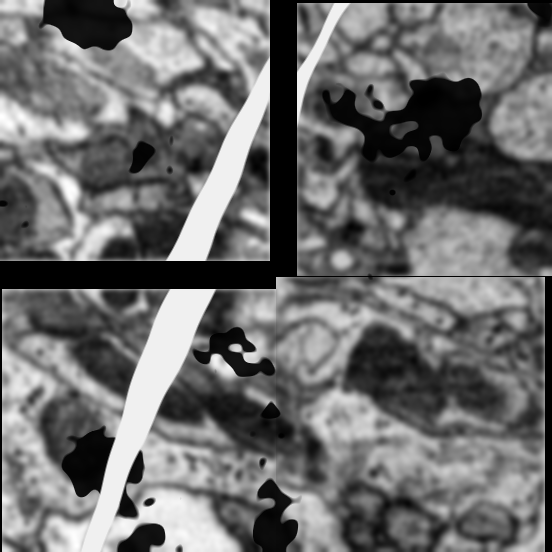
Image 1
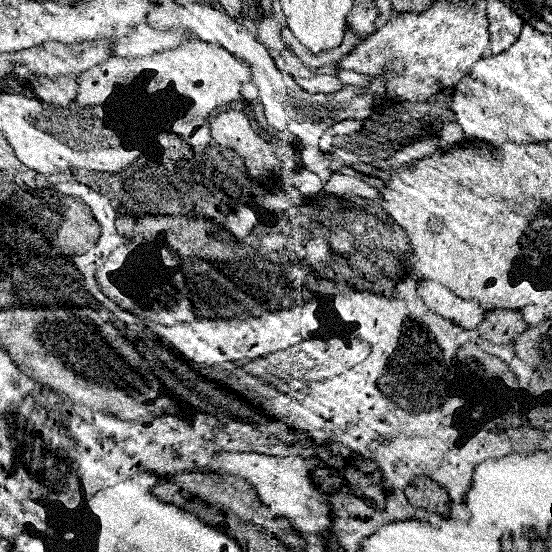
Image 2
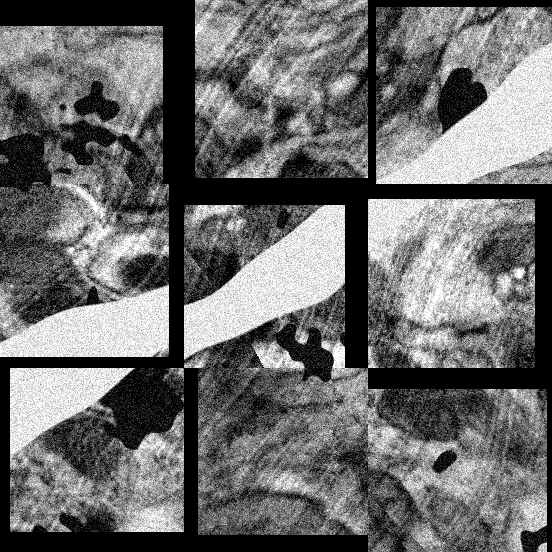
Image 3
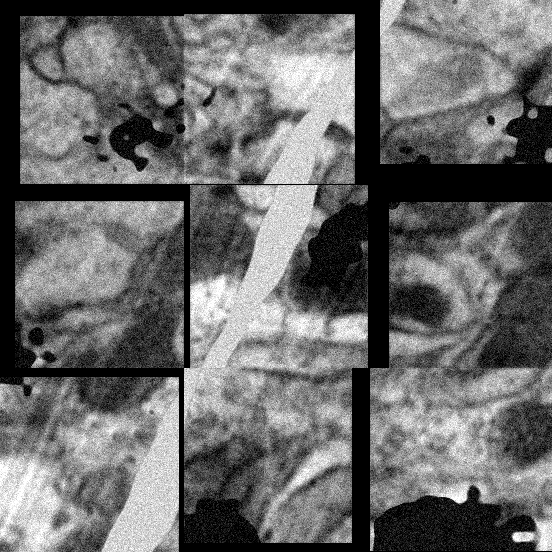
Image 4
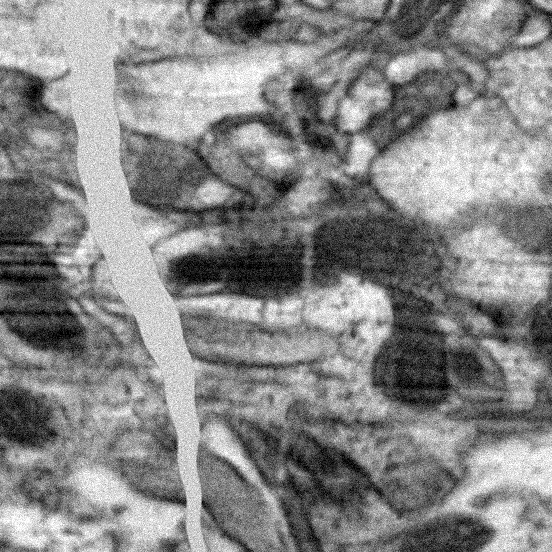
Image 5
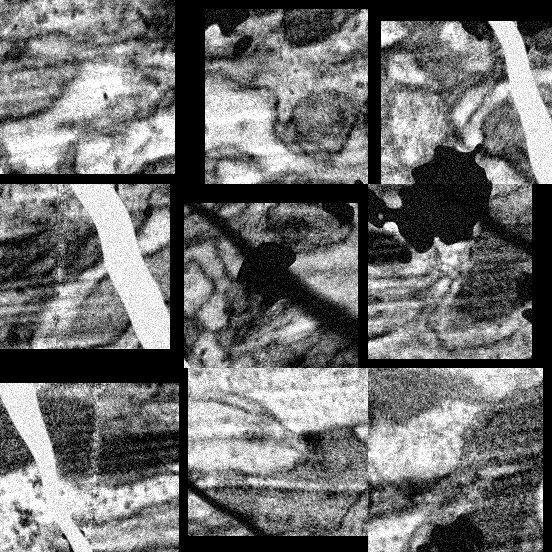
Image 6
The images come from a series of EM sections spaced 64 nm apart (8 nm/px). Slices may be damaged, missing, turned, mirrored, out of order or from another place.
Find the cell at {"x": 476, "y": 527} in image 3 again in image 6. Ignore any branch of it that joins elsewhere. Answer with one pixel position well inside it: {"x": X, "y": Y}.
{"x": 324, "y": 122}

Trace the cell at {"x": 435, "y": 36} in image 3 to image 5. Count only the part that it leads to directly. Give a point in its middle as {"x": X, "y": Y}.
{"x": 490, "y": 18}

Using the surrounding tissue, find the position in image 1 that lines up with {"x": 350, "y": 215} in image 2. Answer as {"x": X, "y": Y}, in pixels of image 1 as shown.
{"x": 357, "y": 239}

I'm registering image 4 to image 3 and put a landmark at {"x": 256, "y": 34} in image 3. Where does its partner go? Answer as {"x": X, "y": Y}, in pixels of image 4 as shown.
{"x": 256, "y": 70}

